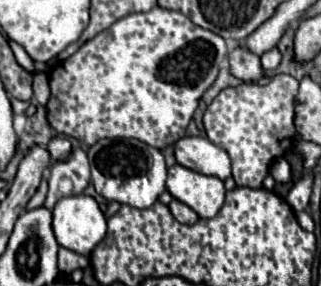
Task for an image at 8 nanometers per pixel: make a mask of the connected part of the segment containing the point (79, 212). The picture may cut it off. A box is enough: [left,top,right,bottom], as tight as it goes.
[52,195,106,255]

